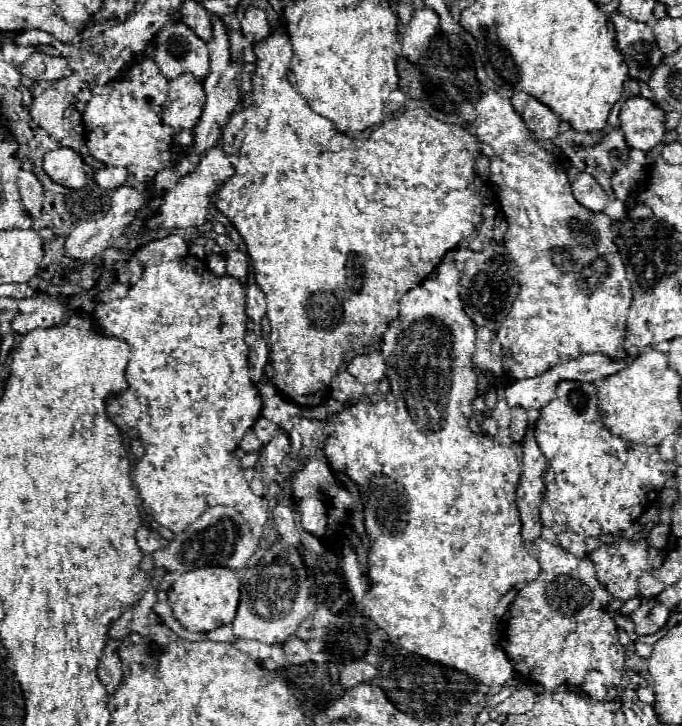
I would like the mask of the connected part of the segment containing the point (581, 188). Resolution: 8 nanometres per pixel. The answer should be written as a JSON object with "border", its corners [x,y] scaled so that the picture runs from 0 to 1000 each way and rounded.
{"border":[[[850,238],[845,249],[839,249],[839,266],[850,282],[859,282],[865,291],[886,291],[891,271],[886,260],[871,249],[865,238]]]}

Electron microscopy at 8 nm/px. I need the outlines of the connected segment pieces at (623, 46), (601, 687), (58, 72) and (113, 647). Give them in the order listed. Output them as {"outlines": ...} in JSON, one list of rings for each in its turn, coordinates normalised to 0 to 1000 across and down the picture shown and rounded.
{"outlines":[[[[909,18],[897,21],[897,32],[903,34],[906,65],[912,73],[912,84],[921,92],[924,109],[950,112],[974,79],[959,59],[953,34],[927,29]]],[[[865,924],[859,933],[859,941],[853,944],[856,955],[862,955],[871,966],[883,966],[889,963],[889,941],[883,935],[880,924]]],[[[73,79],[73,90],[70,90],[70,112],[82,112],[82,109],[91,109],[97,106],[103,98],[100,98],[100,90],[97,90],[97,81],[94,79]]],[[[158,880],[152,908],[144,916],[144,933],[158,955],[167,955],[182,935],[182,910],[173,902],[173,883]]]]}

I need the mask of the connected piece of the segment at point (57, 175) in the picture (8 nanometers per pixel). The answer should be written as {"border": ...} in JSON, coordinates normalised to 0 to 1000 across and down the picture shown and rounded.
{"border":[[[79,202],[65,213],[65,238],[88,258],[117,260],[126,255],[123,225],[114,211],[97,202]]]}

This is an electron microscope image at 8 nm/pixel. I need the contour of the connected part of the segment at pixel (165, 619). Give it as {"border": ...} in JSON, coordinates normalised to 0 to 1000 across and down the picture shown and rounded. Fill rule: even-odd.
{"border":[[[232,814],[232,825],[229,825],[229,831],[226,831],[226,844],[229,844],[229,850],[232,850],[232,855],[235,855],[238,861],[249,864],[249,866],[252,866],[258,875],[264,875],[267,880],[276,880],[276,883],[296,883],[296,880],[299,880],[296,872],[279,872],[279,869],[273,869],[267,861],[261,861],[261,858],[255,855],[252,839],[249,839],[249,833],[246,833],[246,828],[243,828],[243,817],[240,817],[240,814]]]}

